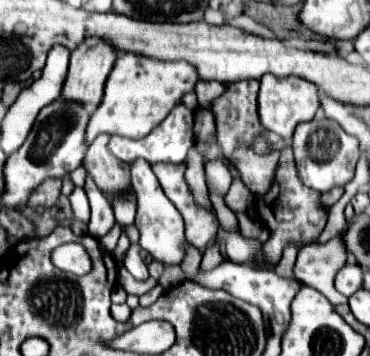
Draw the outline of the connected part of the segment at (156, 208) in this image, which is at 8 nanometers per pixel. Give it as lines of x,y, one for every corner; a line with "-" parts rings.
141,160
133,162
131,166
131,174
133,174
133,190
137,196
137,218
135,218
135,226
141,232
141,248
147,250
155,260
159,262
167,262
167,264
179,264
183,260
183,244
185,244
185,234
183,234
183,218
177,212
177,208
173,206
173,202
165,196
165,192
161,190
149,162

